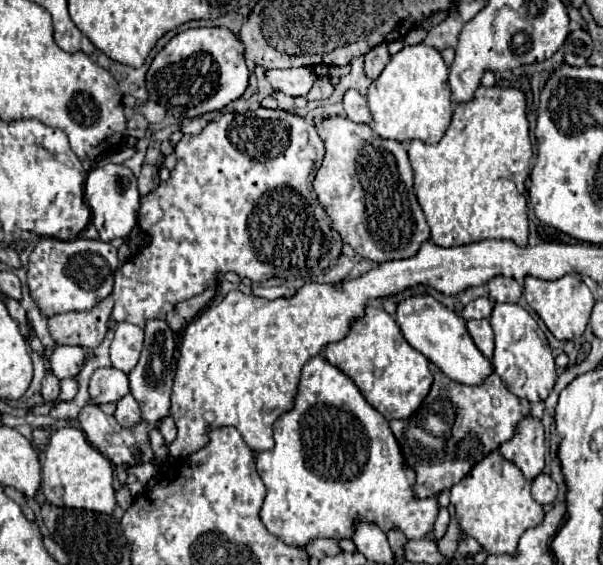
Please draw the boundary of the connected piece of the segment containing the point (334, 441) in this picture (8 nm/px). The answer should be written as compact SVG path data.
M321 354L311 358L305 366L303 366L303 374L301 374L301 382L297 386L297 394L295 394L295 402L293 402L293 408L285 414L281 414L277 418L277 422L273 424L273 438L275 438L275 446L273 450L267 450L267 452L261 452L257 454L257 472L267 488L267 496L265 496L265 502L263 502L263 508L261 508L261 520L265 524L265 528L275 534L277 538L281 538L285 544L289 546L297 546L297 548L303 548L309 540L313 538L333 538L333 540L341 540L341 538L351 538L353 536L353 528L351 528L351 520L353 518L361 518L365 522L373 522L377 524L383 532L387 532L389 528L397 526L405 532L405 536L409 540L417 540L417 538L423 538L427 536L431 530L433 530L433 522L437 518L437 512L439 512L439 506L437 506L437 496L435 498L427 498L427 500L417 500L413 496L413 480L415 480L415 472L413 470L405 470L405 464L403 464L403 456L401 456L401 450L399 450L399 444L387 424L387 420L373 408L367 404L367 400L363 398L363 394L359 392L359 388L355 386L355 382L345 376L339 368L331 366Z

